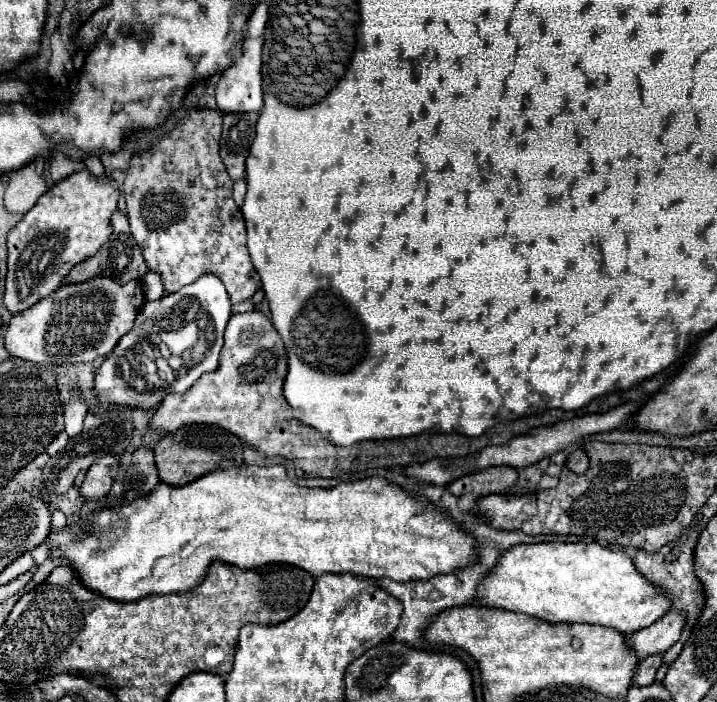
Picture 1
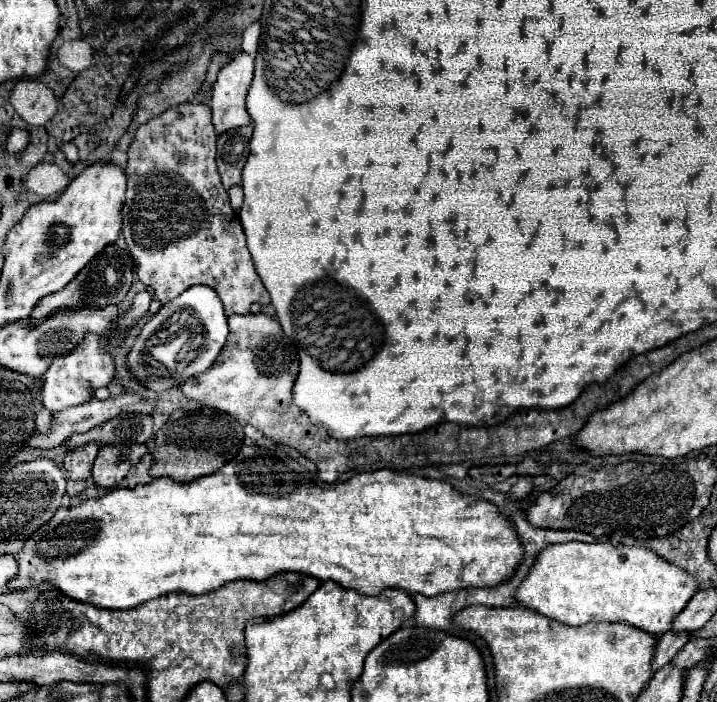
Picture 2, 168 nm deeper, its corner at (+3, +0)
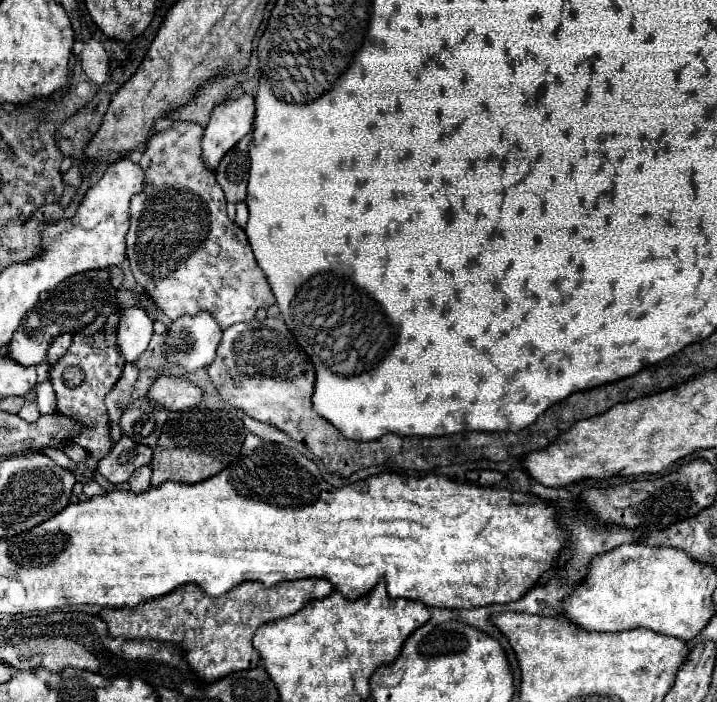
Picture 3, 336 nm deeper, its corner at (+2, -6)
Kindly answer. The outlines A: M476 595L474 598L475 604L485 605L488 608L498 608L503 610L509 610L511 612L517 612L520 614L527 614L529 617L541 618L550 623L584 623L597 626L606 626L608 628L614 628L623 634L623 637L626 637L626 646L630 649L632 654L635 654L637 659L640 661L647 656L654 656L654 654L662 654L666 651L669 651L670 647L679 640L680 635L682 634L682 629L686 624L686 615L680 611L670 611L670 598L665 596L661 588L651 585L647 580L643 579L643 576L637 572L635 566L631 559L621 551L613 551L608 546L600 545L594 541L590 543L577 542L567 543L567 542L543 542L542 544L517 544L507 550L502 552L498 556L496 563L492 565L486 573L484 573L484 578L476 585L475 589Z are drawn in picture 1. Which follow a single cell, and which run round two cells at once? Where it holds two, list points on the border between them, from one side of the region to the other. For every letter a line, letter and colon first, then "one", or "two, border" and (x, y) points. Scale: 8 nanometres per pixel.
A: two, border (669, 611), (649, 625), (630, 633), (626, 637)

